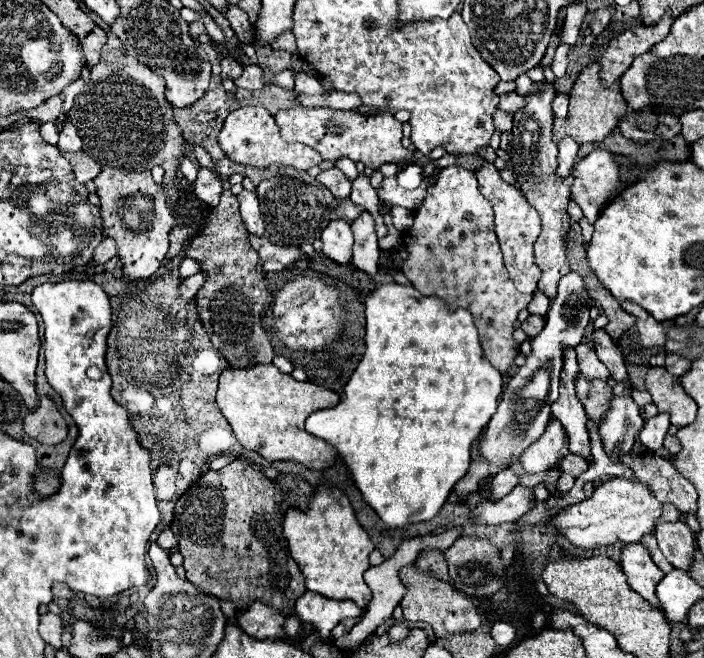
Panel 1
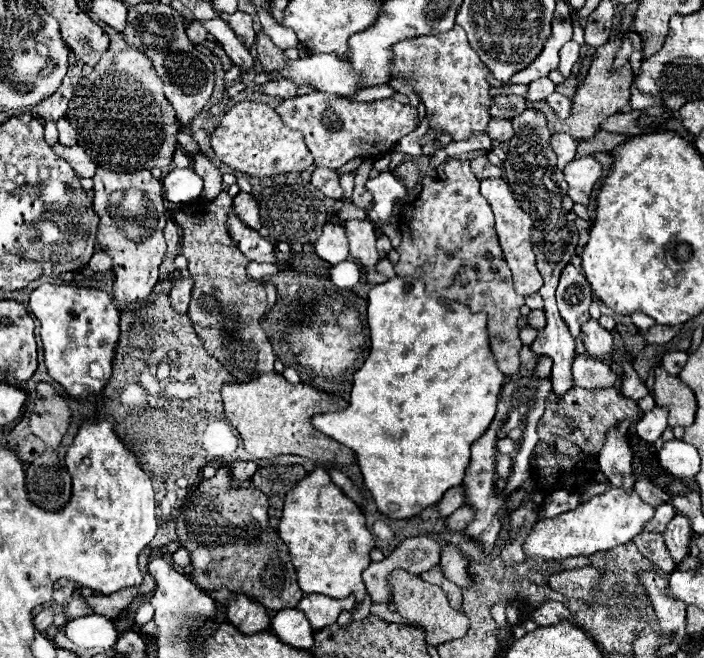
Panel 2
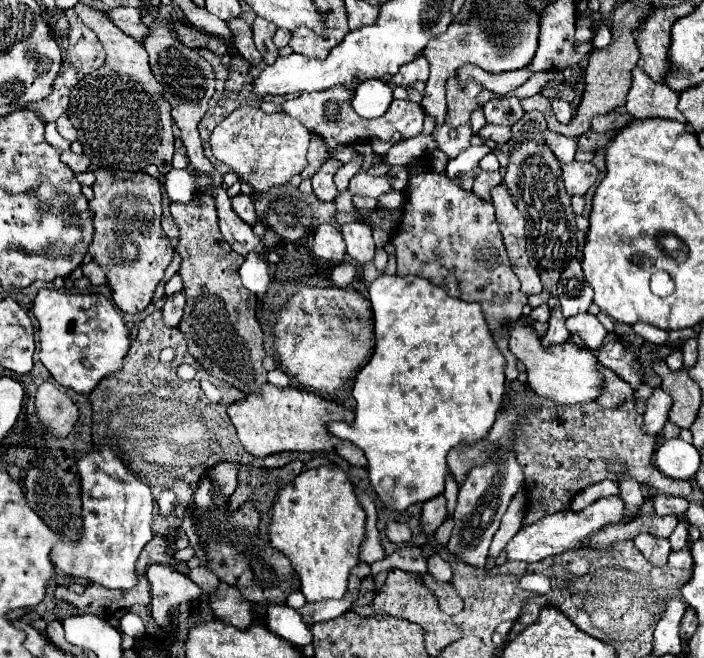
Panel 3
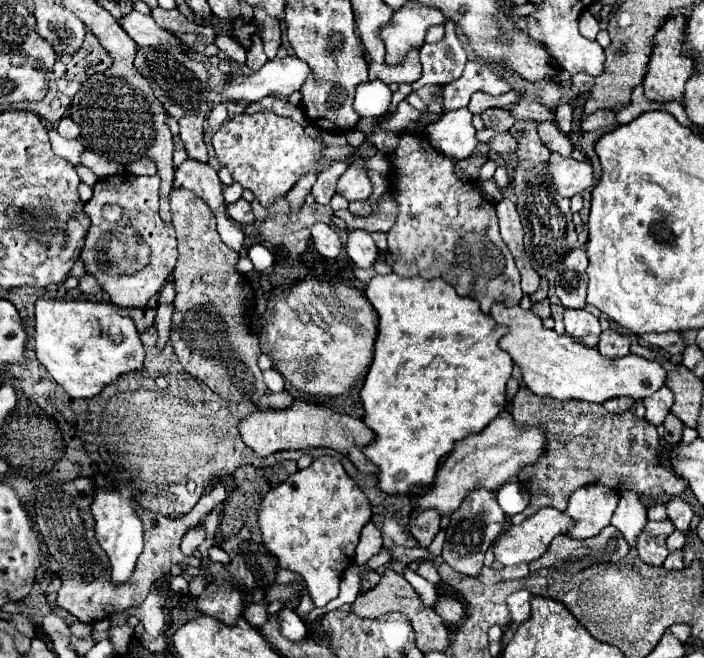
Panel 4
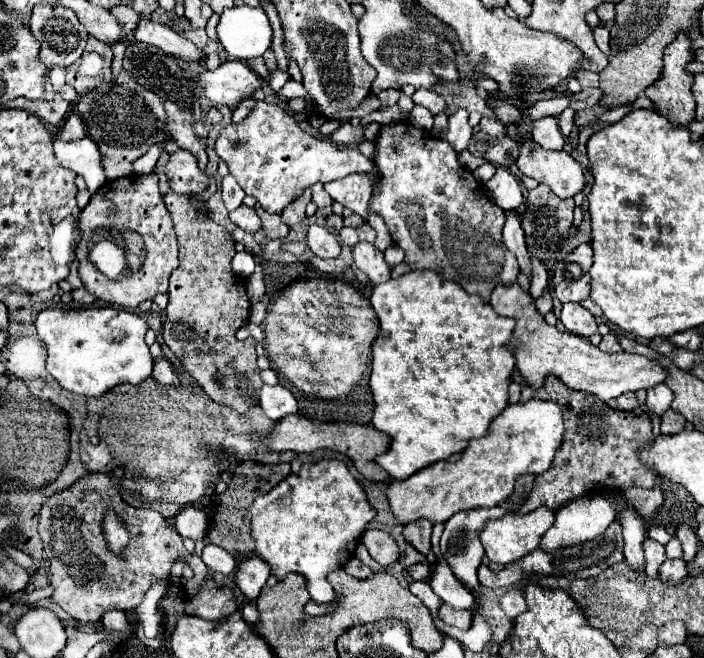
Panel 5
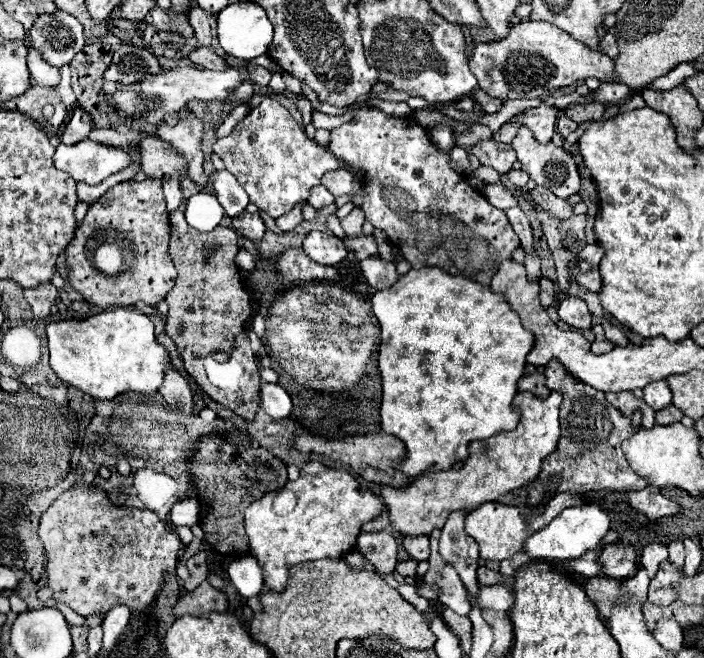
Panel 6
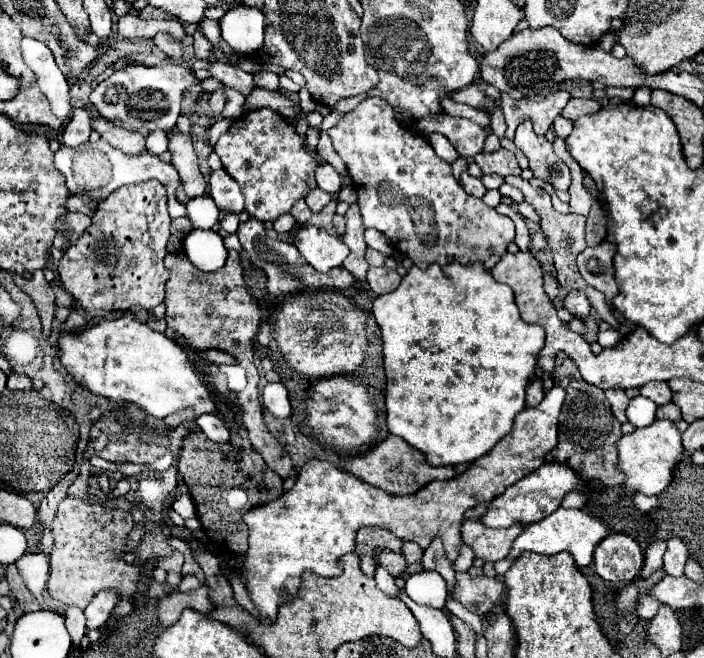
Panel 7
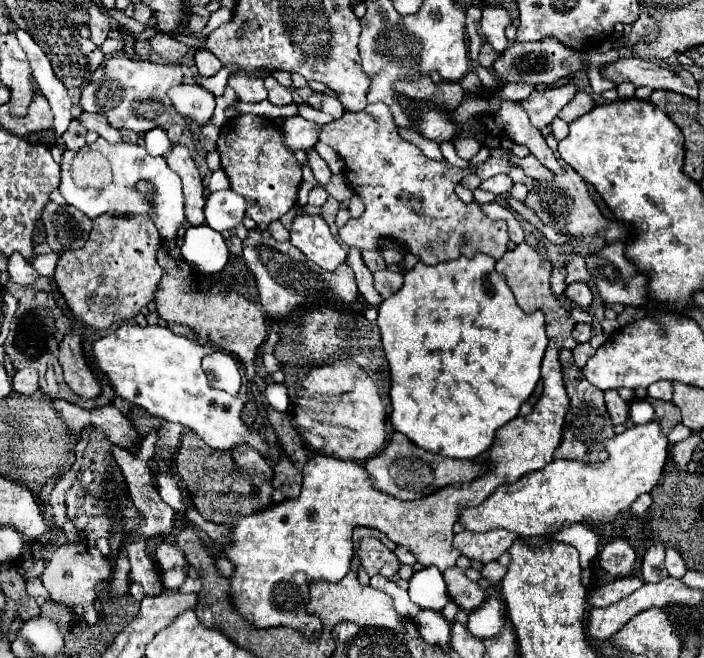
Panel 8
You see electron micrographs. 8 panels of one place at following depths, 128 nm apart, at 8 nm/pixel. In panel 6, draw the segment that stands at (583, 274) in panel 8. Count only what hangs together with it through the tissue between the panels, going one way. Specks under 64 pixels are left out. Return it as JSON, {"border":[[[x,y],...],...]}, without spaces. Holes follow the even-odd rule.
{"border":[[[518,186],[518,190],[522,192],[522,196],[532,204],[532,208],[536,210],[536,214],[538,214],[538,220],[540,220],[540,224],[542,224],[542,230],[544,230],[544,236],[546,236],[546,240],[548,240],[548,246],[550,246],[550,252],[552,252],[552,258],[554,258],[554,264],[556,264],[556,274],[558,274],[558,288],[562,290],[562,292],[566,292],[568,296],[580,296],[580,298],[584,298],[586,300],[586,304],[588,308],[590,308],[590,312],[596,316],[596,318],[600,318],[600,324],[604,326],[604,330],[606,330],[606,338],[608,340],[612,340],[612,342],[616,342],[618,346],[624,346],[624,344],[628,344],[628,340],[626,340],[626,334],[618,328],[618,326],[612,326],[612,322],[610,320],[606,320],[604,318],[604,310],[602,310],[602,304],[600,304],[600,296],[598,294],[594,294],[594,292],[588,292],[586,288],[580,288],[578,284],[574,284],[574,280],[570,278],[570,262],[576,258],[576,252],[580,250],[580,248],[584,248],[586,246],[586,238],[584,238],[584,228],[586,228],[586,216],[584,214],[580,214],[580,216],[572,216],[572,218],[568,218],[568,220],[560,220],[560,218],[552,218],[542,206],[538,206],[534,200],[532,200],[532,196],[530,196],[530,192],[524,188],[524,186]]]}

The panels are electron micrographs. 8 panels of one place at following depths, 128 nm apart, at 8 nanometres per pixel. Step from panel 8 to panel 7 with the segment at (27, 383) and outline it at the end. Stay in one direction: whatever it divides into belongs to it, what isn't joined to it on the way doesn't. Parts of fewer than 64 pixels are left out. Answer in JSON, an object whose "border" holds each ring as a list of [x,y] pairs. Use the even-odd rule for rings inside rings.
{"border":[[[12,372],[12,374],[8,376],[6,388],[8,388],[8,390],[12,390],[12,388],[32,388],[32,380],[30,380],[26,374],[16,374],[16,372]]]}

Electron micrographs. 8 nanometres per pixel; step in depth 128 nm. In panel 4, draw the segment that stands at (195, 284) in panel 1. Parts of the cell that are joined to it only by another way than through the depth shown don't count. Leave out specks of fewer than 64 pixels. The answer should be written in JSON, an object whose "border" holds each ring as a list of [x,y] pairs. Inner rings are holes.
{"border":[[[160,304],[156,312],[156,330],[158,330],[158,346],[164,346],[170,338],[170,322],[172,322],[172,304]]]}

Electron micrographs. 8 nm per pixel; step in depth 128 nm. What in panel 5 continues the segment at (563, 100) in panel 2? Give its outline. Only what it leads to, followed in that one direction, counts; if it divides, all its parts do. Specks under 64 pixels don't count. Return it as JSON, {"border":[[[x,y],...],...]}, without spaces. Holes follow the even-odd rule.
{"border":[[[566,108],[560,116],[558,116],[558,124],[560,124],[560,132],[564,136],[568,136],[574,128],[574,110],[572,108]]]}

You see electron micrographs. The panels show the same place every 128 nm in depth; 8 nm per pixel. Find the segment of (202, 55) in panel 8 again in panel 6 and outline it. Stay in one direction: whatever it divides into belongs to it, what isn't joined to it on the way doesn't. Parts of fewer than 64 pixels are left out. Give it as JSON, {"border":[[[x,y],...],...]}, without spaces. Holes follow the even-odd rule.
{"border":[[[192,8],[188,12],[188,18],[190,18],[190,24],[196,32],[196,40],[198,40],[198,46],[210,46],[212,44],[212,26],[210,26],[210,12],[204,12],[202,8]]]}

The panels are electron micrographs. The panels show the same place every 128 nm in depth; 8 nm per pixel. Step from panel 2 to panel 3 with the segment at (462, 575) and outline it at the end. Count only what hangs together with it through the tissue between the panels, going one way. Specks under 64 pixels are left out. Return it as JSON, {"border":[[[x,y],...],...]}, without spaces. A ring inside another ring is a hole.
{"border":[[[440,556],[428,558],[428,574],[432,574],[432,578],[440,580],[440,582],[448,582],[452,578],[452,570],[450,570],[448,562],[442,560]]]}

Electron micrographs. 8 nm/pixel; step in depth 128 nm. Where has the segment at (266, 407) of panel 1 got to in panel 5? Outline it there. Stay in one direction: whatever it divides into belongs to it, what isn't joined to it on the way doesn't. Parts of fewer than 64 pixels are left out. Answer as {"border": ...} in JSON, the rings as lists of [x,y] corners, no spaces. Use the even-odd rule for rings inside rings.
{"border":[[[290,414],[282,420],[276,422],[274,430],[268,434],[268,438],[264,440],[268,444],[268,448],[272,448],[274,452],[280,450],[294,450],[294,452],[314,452],[320,448],[326,450],[334,450],[334,452],[342,452],[344,456],[348,456],[354,466],[358,468],[358,472],[366,478],[366,480],[374,480],[374,482],[386,482],[390,480],[388,472],[382,470],[374,460],[376,456],[382,456],[384,452],[388,452],[390,448],[390,436],[384,432],[378,432],[374,428],[364,428],[364,426],[354,426],[354,424],[324,424],[324,422],[310,422],[308,418],[300,416],[300,414]]]}

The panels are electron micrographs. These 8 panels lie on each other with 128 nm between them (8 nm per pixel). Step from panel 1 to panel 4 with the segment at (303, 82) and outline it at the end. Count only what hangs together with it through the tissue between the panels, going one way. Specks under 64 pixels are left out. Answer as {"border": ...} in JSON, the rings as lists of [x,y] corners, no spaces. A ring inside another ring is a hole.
{"border":[[[254,8],[254,16],[262,28],[264,52],[268,54],[268,60],[274,60],[276,52],[280,48],[280,24],[274,16],[268,16],[266,12],[262,12],[262,8]]]}

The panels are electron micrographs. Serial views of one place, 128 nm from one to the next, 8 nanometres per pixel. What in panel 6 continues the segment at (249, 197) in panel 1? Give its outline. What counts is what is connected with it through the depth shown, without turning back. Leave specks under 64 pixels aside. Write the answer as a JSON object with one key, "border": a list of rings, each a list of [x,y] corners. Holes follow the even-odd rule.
{"border":[[[242,212],[238,216],[234,216],[232,220],[232,226],[248,240],[254,242],[254,246],[260,244],[264,232],[266,232],[266,226],[262,222],[262,218],[258,214],[248,214],[248,212]]]}

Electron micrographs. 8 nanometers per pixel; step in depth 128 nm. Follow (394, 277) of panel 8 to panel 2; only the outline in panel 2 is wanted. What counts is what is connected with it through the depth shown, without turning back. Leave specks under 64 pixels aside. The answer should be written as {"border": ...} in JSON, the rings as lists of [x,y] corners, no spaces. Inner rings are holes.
{"border":[[[348,220],[344,222],[344,228],[350,242],[352,258],[356,258],[356,262],[360,262],[366,268],[374,266],[380,258],[376,250],[374,224],[370,220]]]}

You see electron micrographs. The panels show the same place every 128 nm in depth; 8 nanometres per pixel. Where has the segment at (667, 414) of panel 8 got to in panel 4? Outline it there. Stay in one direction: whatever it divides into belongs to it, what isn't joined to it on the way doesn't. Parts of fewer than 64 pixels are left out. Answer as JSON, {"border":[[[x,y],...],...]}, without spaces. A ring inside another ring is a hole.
{"border":[[[668,414],[666,420],[664,420],[664,428],[666,428],[664,440],[666,440],[668,444],[678,444],[680,438],[682,438],[682,428],[684,428],[682,420],[676,418],[676,416],[672,416],[672,414]]]}

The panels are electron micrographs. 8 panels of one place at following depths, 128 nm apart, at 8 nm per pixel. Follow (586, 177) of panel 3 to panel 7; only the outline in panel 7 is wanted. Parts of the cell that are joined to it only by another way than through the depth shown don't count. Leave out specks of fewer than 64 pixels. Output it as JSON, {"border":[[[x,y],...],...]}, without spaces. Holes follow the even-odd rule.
{"border":[[[524,120],[522,126],[516,128],[514,144],[530,160],[530,170],[534,170],[536,178],[546,180],[554,190],[568,190],[570,186],[568,166],[554,154],[552,142],[548,142],[544,136],[536,136],[530,120]]]}

